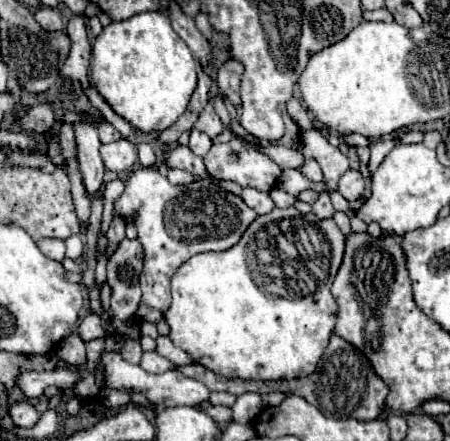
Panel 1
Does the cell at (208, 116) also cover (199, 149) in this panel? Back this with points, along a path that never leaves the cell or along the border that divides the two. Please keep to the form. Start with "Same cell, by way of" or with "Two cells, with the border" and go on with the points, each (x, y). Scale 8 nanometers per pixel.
Two cells, with the border (194, 128), (198, 129), (199, 131), (202, 131), (203, 133), (206, 133), (212, 140)

